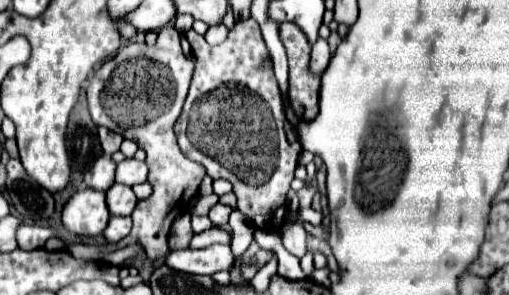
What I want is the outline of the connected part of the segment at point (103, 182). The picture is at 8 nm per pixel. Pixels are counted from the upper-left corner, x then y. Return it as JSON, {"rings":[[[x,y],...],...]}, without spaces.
{"rings":[[[102,155],[102,157],[96,159],[92,169],[84,175],[84,181],[86,181],[88,187],[106,191],[114,183],[114,169],[116,169],[116,163],[112,161],[112,157],[110,155]]]}

